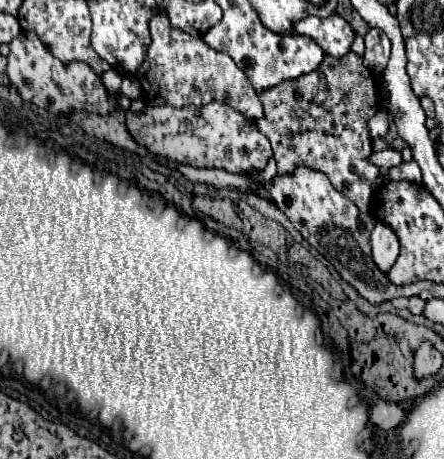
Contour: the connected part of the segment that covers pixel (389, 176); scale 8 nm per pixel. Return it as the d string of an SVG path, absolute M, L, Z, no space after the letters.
M403 162L383 174L385 182L397 182L397 180L407 180L407 182L421 182L421 170L417 168L417 162Z

